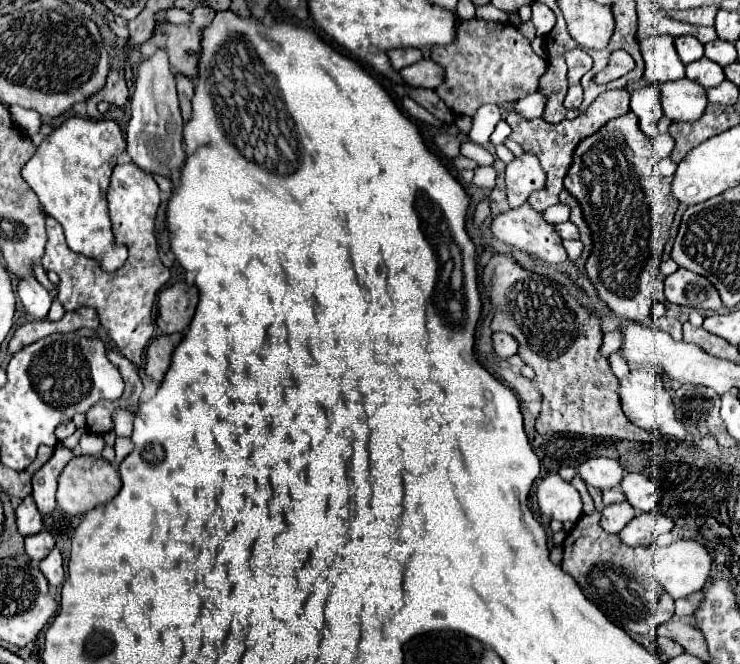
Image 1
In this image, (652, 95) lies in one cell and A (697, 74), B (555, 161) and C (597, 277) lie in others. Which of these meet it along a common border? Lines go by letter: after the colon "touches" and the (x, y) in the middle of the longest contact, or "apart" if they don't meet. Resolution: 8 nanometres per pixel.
A: apart
B: touches (629, 101)
C: touches (639, 124)

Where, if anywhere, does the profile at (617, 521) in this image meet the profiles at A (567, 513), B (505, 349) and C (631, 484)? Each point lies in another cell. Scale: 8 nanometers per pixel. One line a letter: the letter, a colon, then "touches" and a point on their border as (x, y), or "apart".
A: apart
B: apart
C: touches (631, 506)

